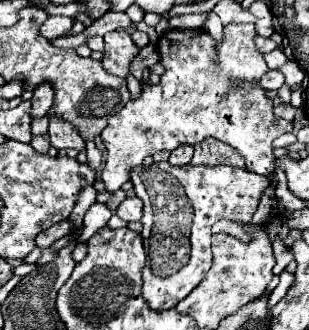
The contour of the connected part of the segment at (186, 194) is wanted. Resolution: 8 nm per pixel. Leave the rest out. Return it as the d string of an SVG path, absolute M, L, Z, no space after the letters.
M169 162L131 168L129 180L133 182L135 194L145 204L141 238L147 252L147 264L143 268L141 296L150 309L158 312L175 307L177 300L183 300L209 270L211 226L221 218L249 224L259 198L269 184L267 176L257 176L249 170L225 164L187 164L177 168Z

